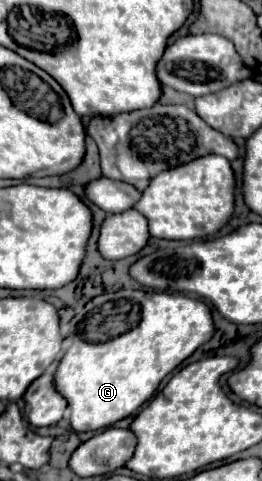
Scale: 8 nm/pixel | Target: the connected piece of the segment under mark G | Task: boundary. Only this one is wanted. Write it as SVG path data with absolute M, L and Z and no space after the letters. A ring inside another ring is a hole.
M118 290L96 296L72 318L72 322L76 322L76 332L72 334L70 348L58 362L54 386L68 402L70 426L74 432L108 428L136 412L156 392L162 378L214 334L210 308L202 300L144 290Z

